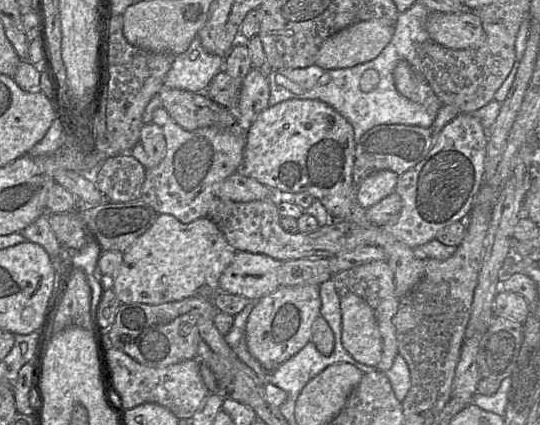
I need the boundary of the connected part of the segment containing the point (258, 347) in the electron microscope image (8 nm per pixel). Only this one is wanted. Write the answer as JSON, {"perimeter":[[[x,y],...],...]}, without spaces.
{"perimeter":[[[280,285],[275,291],[259,299],[248,316],[245,341],[249,353],[265,371],[274,371],[311,341],[312,325],[320,316],[320,306],[319,285]]]}

